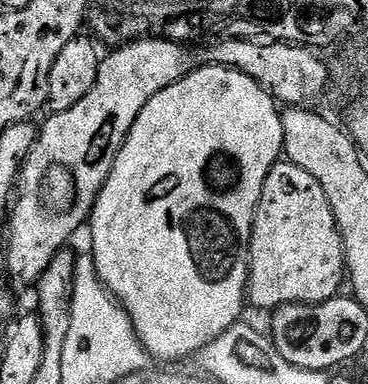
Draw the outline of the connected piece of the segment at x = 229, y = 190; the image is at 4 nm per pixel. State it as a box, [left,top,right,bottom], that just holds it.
[90,67,284,359]

